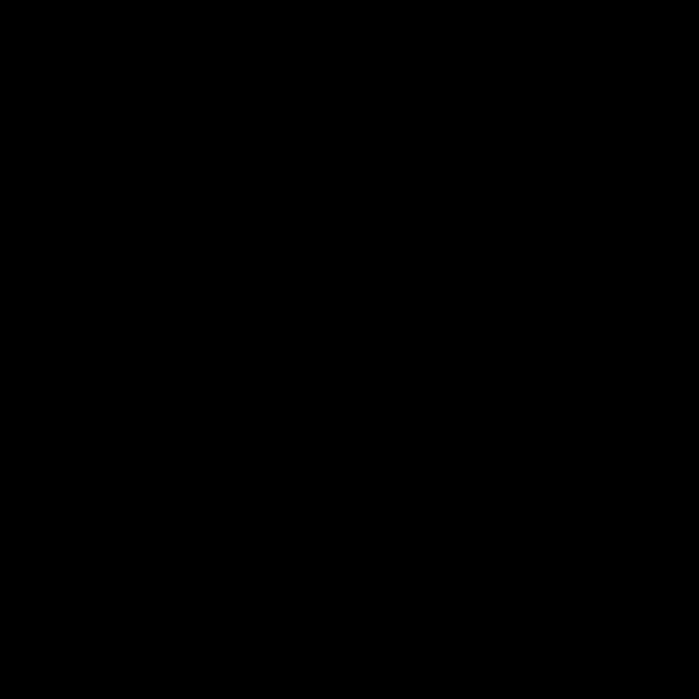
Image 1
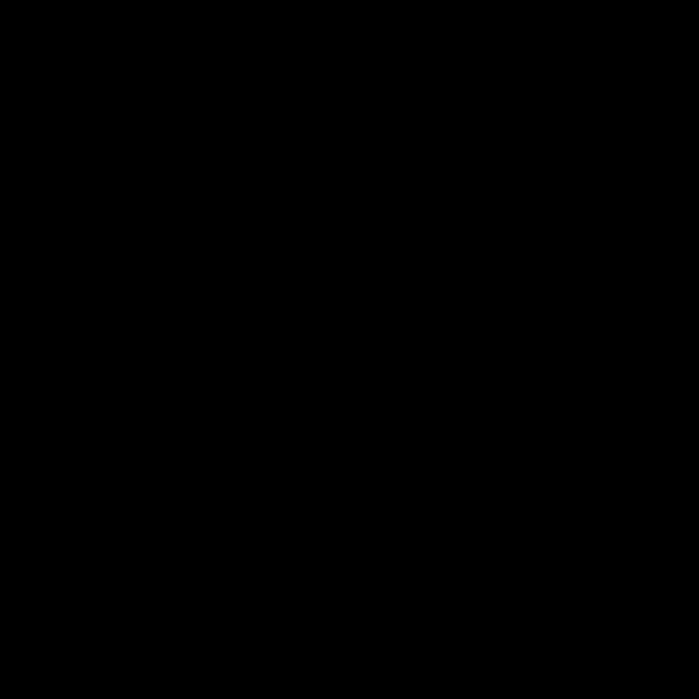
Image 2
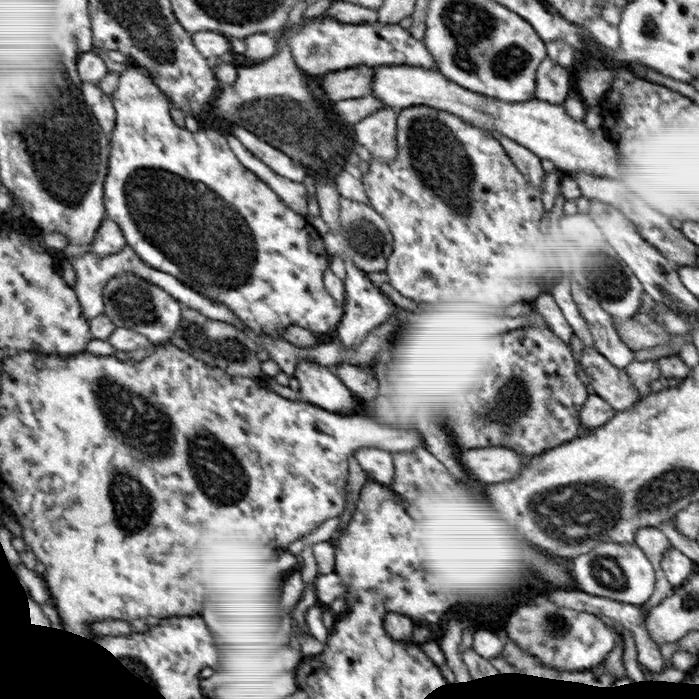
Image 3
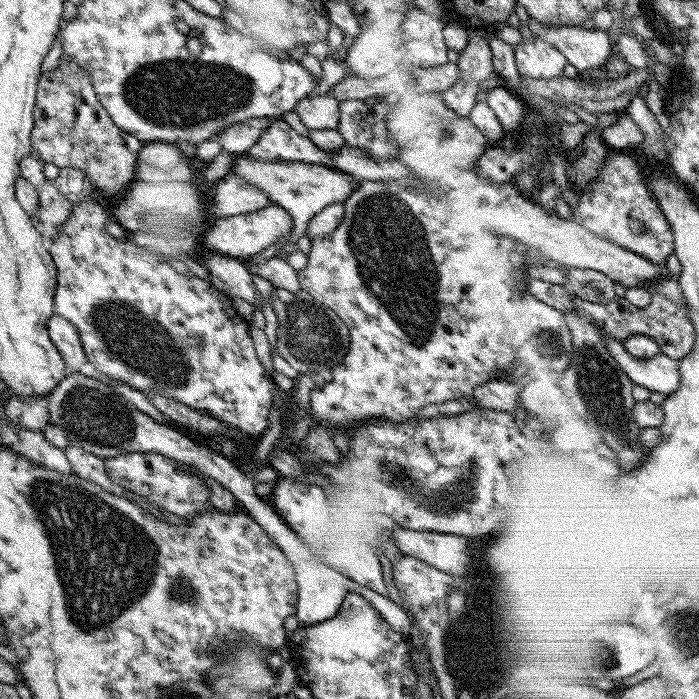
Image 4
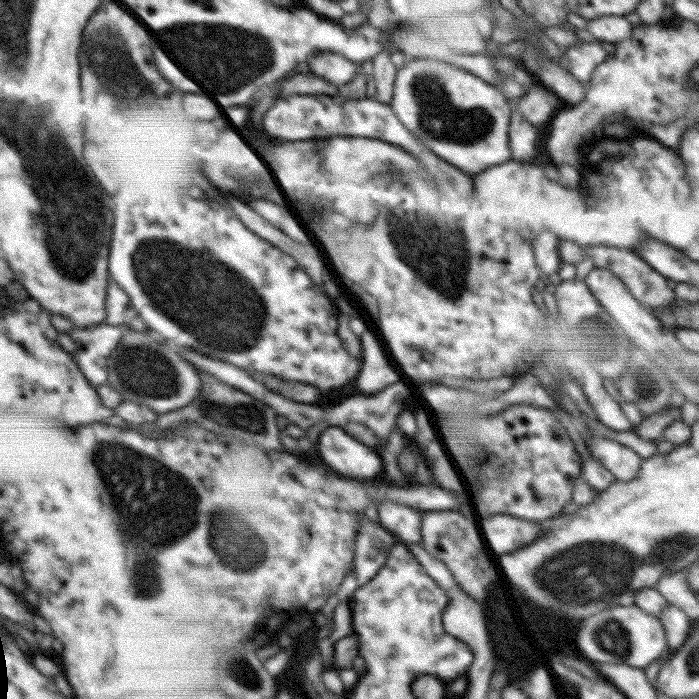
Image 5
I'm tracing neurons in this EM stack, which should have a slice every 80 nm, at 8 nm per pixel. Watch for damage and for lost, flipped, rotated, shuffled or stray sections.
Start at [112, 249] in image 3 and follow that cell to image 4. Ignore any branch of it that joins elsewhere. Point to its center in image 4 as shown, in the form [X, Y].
[67, 337]

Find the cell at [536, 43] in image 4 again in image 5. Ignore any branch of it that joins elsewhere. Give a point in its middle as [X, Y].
[584, 58]

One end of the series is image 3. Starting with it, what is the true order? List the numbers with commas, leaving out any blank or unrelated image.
3, 5, 4

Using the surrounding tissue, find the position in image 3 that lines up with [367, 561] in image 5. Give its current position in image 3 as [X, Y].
[345, 500]

